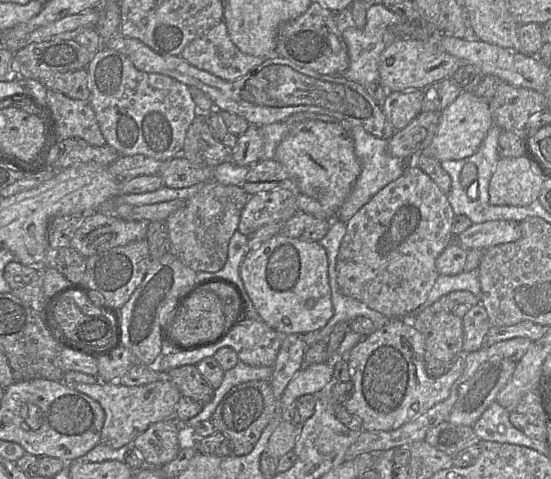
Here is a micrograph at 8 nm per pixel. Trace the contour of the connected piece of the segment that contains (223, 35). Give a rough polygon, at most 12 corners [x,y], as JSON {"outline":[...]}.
{"outline":[[224,21],[180,57],[229,82],[267,59],[241,52]]}

